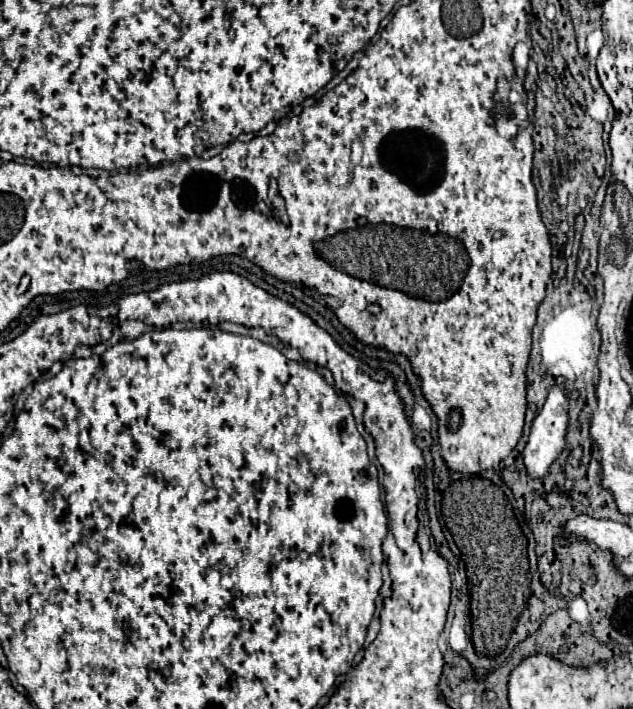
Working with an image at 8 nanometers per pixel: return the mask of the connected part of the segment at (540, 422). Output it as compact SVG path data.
M557 377L555 383L549 389L549 395L545 399L545 405L541 407L541 411L537 413L537 417L533 419L531 425L531 433L529 433L529 441L523 449L523 463L527 469L527 475L531 479L543 479L549 473L549 467L555 463L555 459L559 457L559 453L565 449L565 435L567 435L567 425L569 425L569 415L565 411L565 379Z

